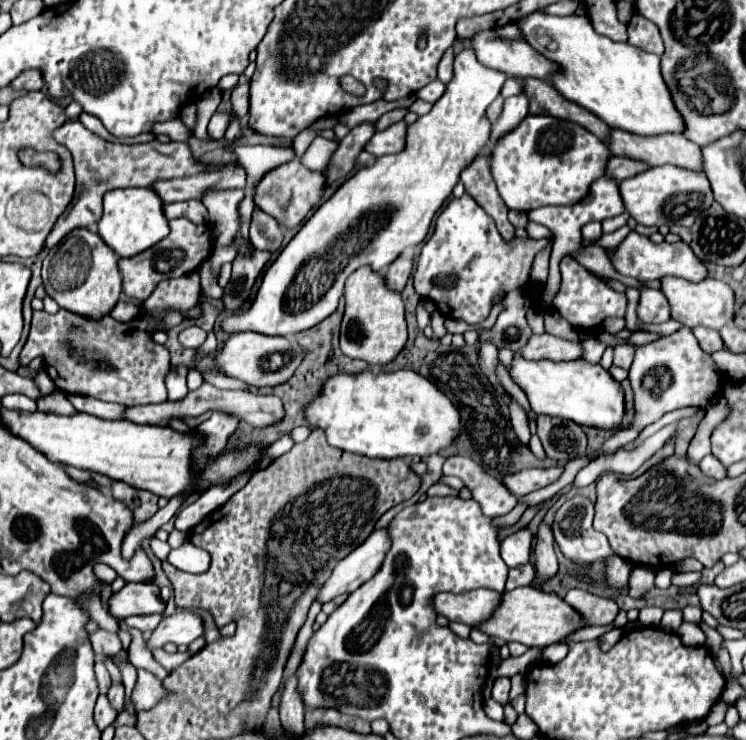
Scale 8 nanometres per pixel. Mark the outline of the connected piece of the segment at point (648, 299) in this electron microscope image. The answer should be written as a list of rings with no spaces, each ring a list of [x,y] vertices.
[[[643,289],[637,307],[639,321],[645,323],[665,323],[671,319],[671,309],[667,307],[667,297],[659,289]]]

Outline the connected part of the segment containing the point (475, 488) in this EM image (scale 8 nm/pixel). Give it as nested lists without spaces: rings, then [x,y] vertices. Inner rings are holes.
[[[455,455],[443,465],[443,475],[459,477],[471,491],[473,499],[485,509],[487,517],[509,513],[517,505],[517,497],[495,477],[485,473],[473,459]]]

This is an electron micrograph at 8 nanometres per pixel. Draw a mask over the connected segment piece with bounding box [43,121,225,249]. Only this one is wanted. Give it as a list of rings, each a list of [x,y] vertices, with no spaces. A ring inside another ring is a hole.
[[[67,121],[59,129],[55,129],[55,141],[65,145],[75,159],[75,175],[77,175],[77,187],[71,205],[67,211],[55,221],[55,227],[47,235],[43,249],[55,247],[69,231],[77,227],[93,227],[99,221],[99,215],[103,213],[103,195],[111,189],[117,187],[151,187],[155,181],[161,179],[179,179],[179,177],[191,177],[197,171],[219,171],[225,169],[225,165],[213,165],[207,167],[199,163],[193,153],[189,143],[179,143],[179,141],[169,141],[169,143],[159,143],[159,141],[149,141],[149,143],[139,143],[139,145],[121,145],[121,143],[109,143],[91,133],[83,123],[79,121]]]

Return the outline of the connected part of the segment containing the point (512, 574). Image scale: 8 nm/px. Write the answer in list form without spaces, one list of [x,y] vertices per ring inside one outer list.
[[[531,563],[521,565],[521,567],[515,567],[515,569],[509,571],[509,579],[507,579],[507,587],[505,587],[505,591],[513,591],[513,589],[517,589],[517,587],[531,585],[533,579],[535,579],[535,575],[533,575],[533,567],[531,567]]]

